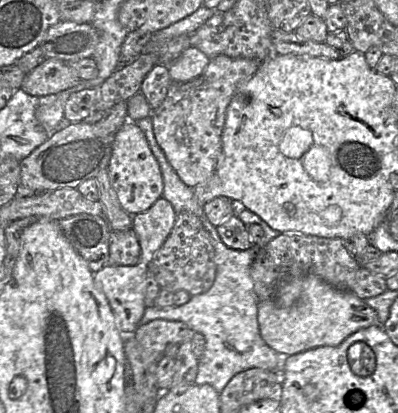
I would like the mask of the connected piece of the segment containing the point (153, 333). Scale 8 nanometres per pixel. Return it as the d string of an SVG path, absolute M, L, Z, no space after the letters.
M156 319L139 325L133 336L147 351L164 355L169 343L181 344L191 340L194 332L184 322Z

